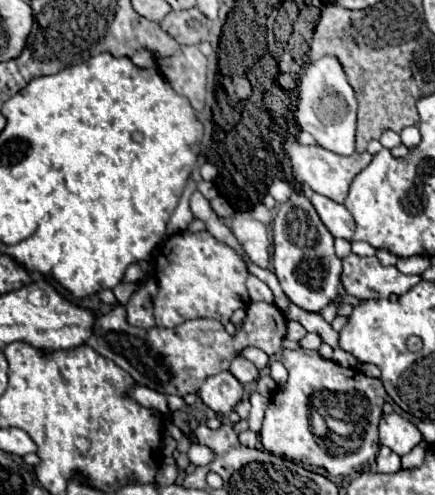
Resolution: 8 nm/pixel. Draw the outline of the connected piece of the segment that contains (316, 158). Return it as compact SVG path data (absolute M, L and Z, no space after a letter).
M286 137L284 141L284 151L286 151L286 157L290 159L292 163L292 169L294 169L294 177L298 183L306 183L312 191L320 193L320 195L326 195L330 197L332 201L338 201L338 203L344 203L344 195L348 195L348 187L352 183L352 179L370 163L372 155L370 153L356 153L356 155L338 155L338 153L332 153L320 145L302 145L298 143L294 137Z

